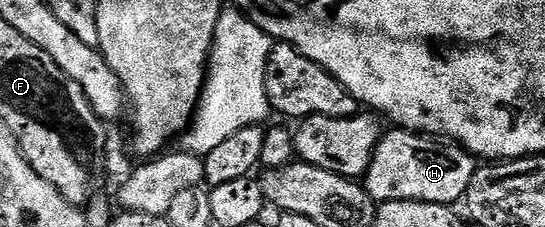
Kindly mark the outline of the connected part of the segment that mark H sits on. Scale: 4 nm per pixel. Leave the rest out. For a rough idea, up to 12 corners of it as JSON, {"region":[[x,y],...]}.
{"region":[[394,127],[364,178],[376,203],[453,206],[476,158],[461,145]]}

